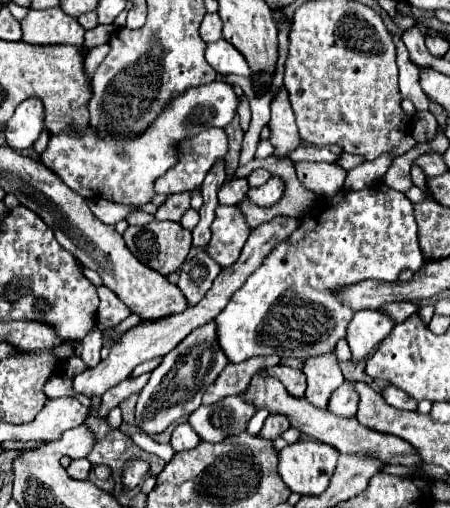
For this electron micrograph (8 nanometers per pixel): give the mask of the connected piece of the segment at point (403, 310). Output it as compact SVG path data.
M408 301L391 302L389 306L383 306L381 310L383 310L383 314L385 314L385 316L393 318L393 322L397 324L397 322L407 320L411 314L415 314L415 312L417 312L417 304L413 304L413 302Z

